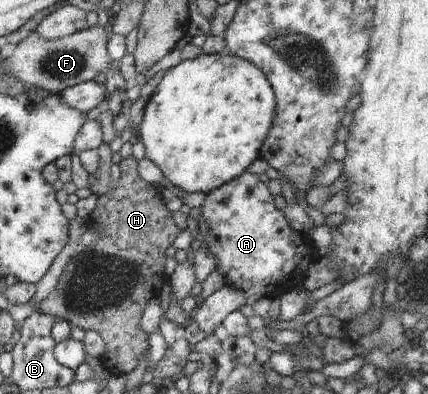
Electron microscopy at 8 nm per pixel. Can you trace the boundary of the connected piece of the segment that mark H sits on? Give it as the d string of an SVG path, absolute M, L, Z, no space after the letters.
M133 156L122 159L120 180L116 188L98 197L96 208L87 216L86 228L100 230L94 243L85 246L66 266L59 279L59 286L52 297L42 301L37 308L43 314L66 321L84 331L97 332L106 344L103 365L109 374L128 374L137 366L142 355L150 348L149 335L140 328L140 318L148 300L160 297L170 274L165 271L166 250L181 233L168 211L165 195L158 193L153 185L145 182L138 173L138 160Z

